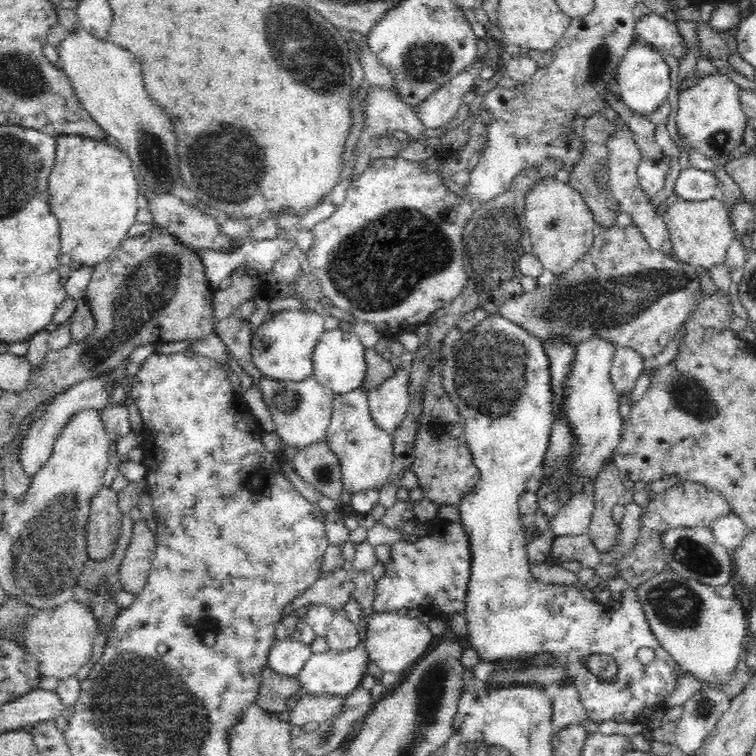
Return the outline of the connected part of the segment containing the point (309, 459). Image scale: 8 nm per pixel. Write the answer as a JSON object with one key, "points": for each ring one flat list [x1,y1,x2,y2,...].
{"points":[[327,439,300,449,292,466,321,496,340,502,345,490,341,460]]}

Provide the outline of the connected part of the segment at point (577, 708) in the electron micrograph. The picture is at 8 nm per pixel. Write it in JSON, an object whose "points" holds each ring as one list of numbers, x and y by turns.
{"points":[[566,685,556,694,552,707,553,732,557,733,573,726,584,726,588,718,586,709,572,685]]}

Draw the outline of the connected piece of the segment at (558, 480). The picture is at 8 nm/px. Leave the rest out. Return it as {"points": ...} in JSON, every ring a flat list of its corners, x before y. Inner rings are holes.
{"points":[[588,340,575,348,575,356,568,364,568,372,562,380,562,393,558,419,568,424,572,435,570,454,555,466,543,464,541,486,537,490,538,506,532,514,521,514,525,526,536,527,541,535,528,546,529,564,548,564,554,561,553,546,559,537,551,527,555,516,570,502,578,492,594,487,600,473,614,464,614,457,623,439,625,420,620,414,620,395,615,391,611,379,611,362,615,352,614,346,602,340]]}

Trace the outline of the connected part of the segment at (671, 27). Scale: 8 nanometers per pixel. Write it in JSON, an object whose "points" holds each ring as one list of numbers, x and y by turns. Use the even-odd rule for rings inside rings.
{"points":[[651,12,643,15,636,22,635,33,642,42,662,52,678,58,683,52,682,36,680,36,677,26,664,17,664,13]]}

